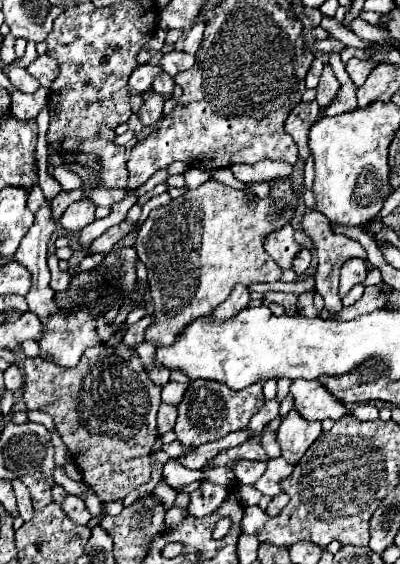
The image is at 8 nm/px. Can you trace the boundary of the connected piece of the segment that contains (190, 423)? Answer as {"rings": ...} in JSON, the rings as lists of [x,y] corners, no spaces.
{"rings":[[[194,380],[184,400],[178,404],[178,422],[174,426],[174,432],[184,446],[200,446],[206,442],[214,442],[234,430],[244,430],[252,414],[256,414],[262,404],[262,384],[252,384],[240,392],[234,392],[220,382]]]}

